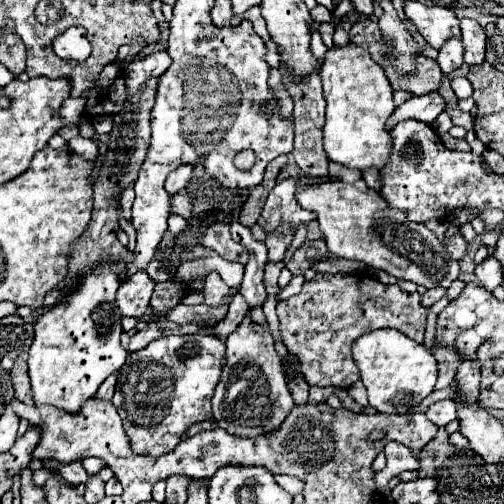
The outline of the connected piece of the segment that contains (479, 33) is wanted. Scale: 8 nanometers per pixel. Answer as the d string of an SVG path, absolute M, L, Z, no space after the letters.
M464 18L460 22L462 42L464 42L464 62L466 64L482 64L484 62L484 48L486 48L486 34L484 28L476 20Z

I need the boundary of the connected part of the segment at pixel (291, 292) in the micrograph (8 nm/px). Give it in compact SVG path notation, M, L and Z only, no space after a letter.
M298 275L293 276L289 284L283 289L283 291L279 294L278 301L288 299L298 293L301 292L302 286L304 284L304 276Z

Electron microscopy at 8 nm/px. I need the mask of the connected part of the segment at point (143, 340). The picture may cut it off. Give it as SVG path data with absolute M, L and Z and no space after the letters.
M158 328L158 332L140 330L140 332L136 332L136 334L130 338L128 352L134 352L134 350L138 350L138 348L144 348L144 346L148 346L154 338L158 338L158 336L166 336L166 334L170 334L170 330L160 330L160 328Z

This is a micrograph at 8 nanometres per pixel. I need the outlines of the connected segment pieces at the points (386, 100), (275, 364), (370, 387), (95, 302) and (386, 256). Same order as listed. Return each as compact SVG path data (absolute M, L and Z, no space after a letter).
M348 42L346 46L332 46L322 62L320 70L326 106L324 126L324 150L330 160L348 168L378 168L382 170L392 150L390 132L384 130L386 120L396 110L392 100L392 86L384 70L372 60L372 56Z
M246 316L242 324L226 338L226 366L212 400L214 420L228 434L252 438L276 430L292 406L294 400L288 392L282 362L274 350L272 334L268 328L254 324Z
M374 330L368 332L364 336L360 336L354 344L352 344L352 358L360 370L360 380L364 382L366 390L368 390L368 402L370 406L374 406L378 412L384 414L406 414L412 406L420 404L432 390L436 384L436 374L438 374L438 366L434 356L428 352L426 346L410 340L408 336L404 336L398 330Z
M114 264L94 268L74 292L64 296L56 308L50 308L34 320L34 342L30 346L30 380L36 406L52 404L66 412L80 412L82 402L90 400L98 386L122 364L128 352L120 346L122 326L116 308L116 290L120 286Z
M360 178L354 184L324 182L308 188L300 188L296 200L306 210L318 214L320 230L328 242L328 250L338 258L360 260L376 270L384 270L398 280L410 280L426 288L448 288L460 274L458 260L448 256L446 246L424 224L408 222L406 212L390 208L388 202L366 186Z

